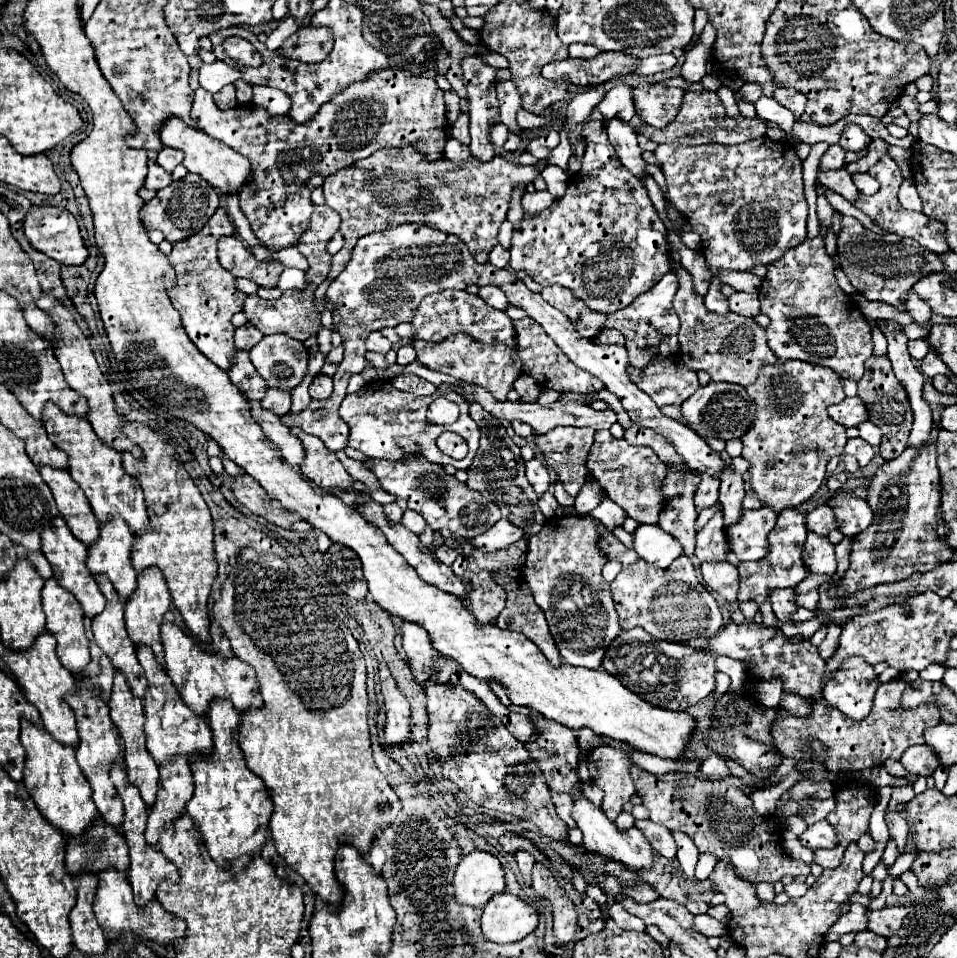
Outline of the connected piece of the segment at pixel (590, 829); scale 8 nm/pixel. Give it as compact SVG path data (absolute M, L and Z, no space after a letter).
M581 787L575 791L573 801L575 801L575 805L573 805L571 817L575 819L577 827L583 831L583 845L585 845L585 849L597 851L599 855L611 857L611 859L621 861L621 863L625 863L625 865L629 865L629 867L637 867L637 869L651 867L651 863L653 863L651 845L647 843L647 839L643 837L643 833L641 833L637 827L631 827L631 829L627 829L627 831L619 831L617 825L607 819L607 815L603 813L601 807L595 807L589 799L585 799Z

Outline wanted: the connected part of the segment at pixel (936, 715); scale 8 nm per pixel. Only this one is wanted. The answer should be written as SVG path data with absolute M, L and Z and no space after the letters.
M895 679L891 683L881 683L875 695L873 711L863 721L851 721L849 717L843 717L839 709L827 705L827 701L817 695L811 705L811 713L807 717L791 715L785 709L777 709L775 723L771 725L771 737L773 745L783 753L785 757L791 757L793 761L803 761L811 757L811 741L817 739L827 749L827 761L829 771L833 773L851 773L861 771L869 767L879 767L887 759L901 759L901 755L917 743L925 743L923 731L927 727L933 727L941 719L941 711L933 703L923 703L915 709L903 709L901 707L901 695L903 695L905 681Z

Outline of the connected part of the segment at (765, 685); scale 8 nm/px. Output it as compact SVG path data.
M761 681L757 685L757 701L765 707L777 707L781 699L781 685L779 681Z

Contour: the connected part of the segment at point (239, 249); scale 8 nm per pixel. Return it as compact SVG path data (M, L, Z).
M221 237L219 239L219 263L233 273L235 277L245 277L255 281L259 287L277 287L279 275L285 269L281 261L269 259L259 261L255 255L245 247L245 243L237 237Z

